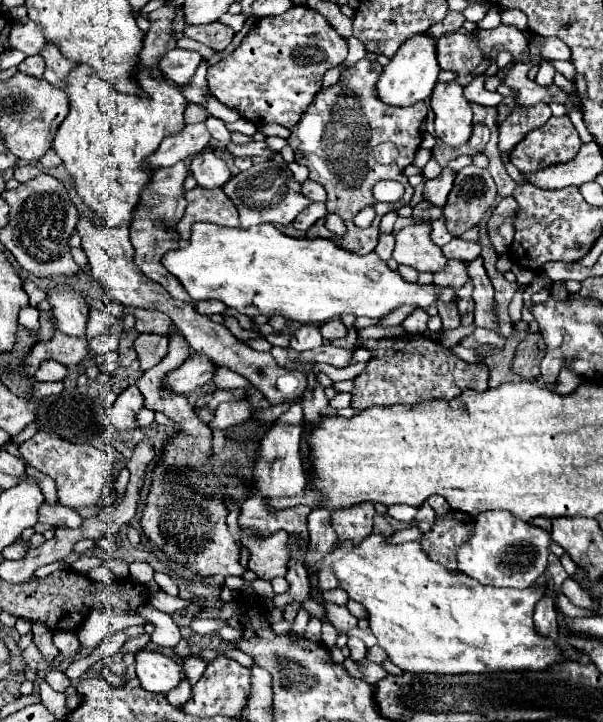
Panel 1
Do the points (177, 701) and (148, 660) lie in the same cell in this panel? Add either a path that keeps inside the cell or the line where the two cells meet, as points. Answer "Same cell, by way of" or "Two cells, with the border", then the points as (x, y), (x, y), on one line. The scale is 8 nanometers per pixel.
Two cells, with the border (166, 694), (173, 691), (180, 684), (180, 681), (183, 680), (184, 675)

